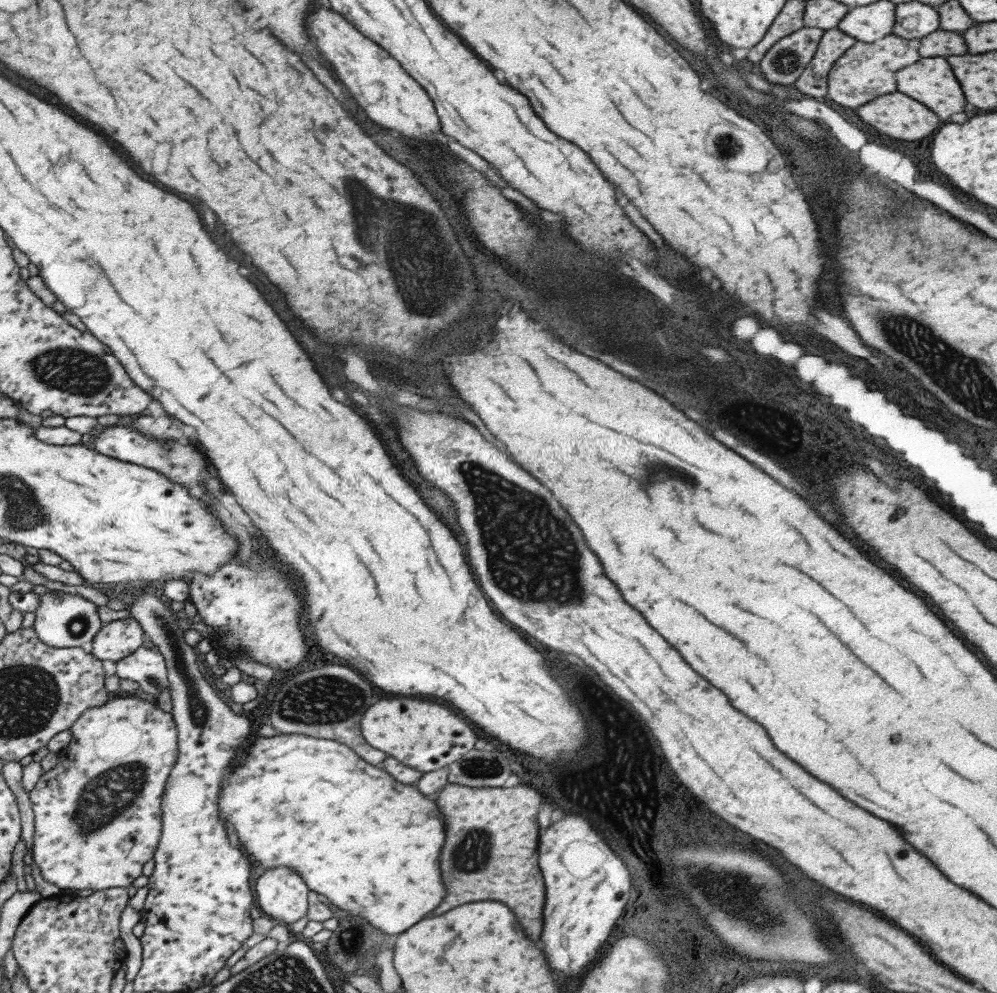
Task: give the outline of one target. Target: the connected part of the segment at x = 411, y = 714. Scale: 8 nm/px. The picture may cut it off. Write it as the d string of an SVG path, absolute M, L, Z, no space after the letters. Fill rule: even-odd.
M381 698L371 704L359 720L365 742L401 764L422 773L447 767L473 749L475 732L441 704L421 701L419 698Z

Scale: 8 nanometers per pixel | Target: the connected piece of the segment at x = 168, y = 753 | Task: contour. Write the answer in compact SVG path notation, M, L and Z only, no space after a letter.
M138 697L113 698L98 707L91 707L81 713L69 727L71 739L56 756L56 764L49 771L42 772L34 787L28 792L29 802L33 812L33 845L32 861L39 869L43 880L63 889L92 889L101 891L105 888L129 887L137 877L141 876L143 865L152 859L160 838L159 800L163 794L163 784L167 780L175 759L178 755L175 723L170 712L164 712Z

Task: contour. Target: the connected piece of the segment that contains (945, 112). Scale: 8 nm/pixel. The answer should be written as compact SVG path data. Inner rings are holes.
M939 56L935 58L921 58L901 70L895 72L895 82L897 82L897 92L925 104L933 114L937 114L937 118L949 118L955 112L961 112L965 106L961 88L957 84L957 80L951 74L951 68L947 66L947 62Z

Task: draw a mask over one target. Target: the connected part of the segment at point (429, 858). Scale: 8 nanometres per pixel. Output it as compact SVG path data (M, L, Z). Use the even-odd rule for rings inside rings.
M279 734L279 736L271 736L271 738L255 738L251 748L247 750L247 754L243 758L243 763L239 764L237 768L233 768L233 772L227 778L227 786L221 788L219 812L225 818L225 822L231 824L233 832L237 834L239 846L251 858L255 858L263 868L271 869L281 866L295 868L303 879L307 890L319 895L325 894L325 898L332 905L335 904L337 908L347 910L349 915L367 920L371 926L385 932L385 934L395 935L407 930L409 926L419 922L425 914L429 914L445 896L445 888L443 888L441 872L439 872L439 860L437 860L439 850L445 842L445 834L443 834L441 812L435 806L435 802L425 798L423 794L419 794L419 789L414 784L403 784L389 776L389 773L377 770L371 764L365 764L353 750L349 750L347 746L334 740L309 738L309 736L301 736L301 734L293 734L293 736Z

